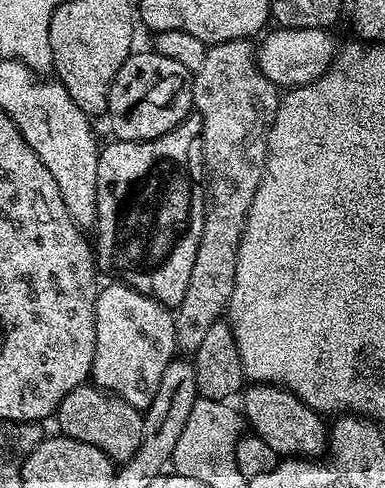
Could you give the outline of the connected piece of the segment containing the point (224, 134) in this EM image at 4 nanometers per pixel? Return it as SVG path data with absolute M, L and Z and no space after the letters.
M252 40L224 41L206 48L203 67L193 73L193 104L196 112L201 114L200 140L205 141L205 165L209 168L209 185L207 181L203 239L199 239L199 251L195 251L195 267L191 267L191 283L187 283L187 295L183 295L183 303L176 306L173 319L177 348L185 355L197 352L207 330L215 322L222 320L223 314L228 310L235 287L235 267L241 236L249 218L249 208L255 199L255 191L265 174L265 156L269 154L269 129L277 114L279 89L258 69Z

